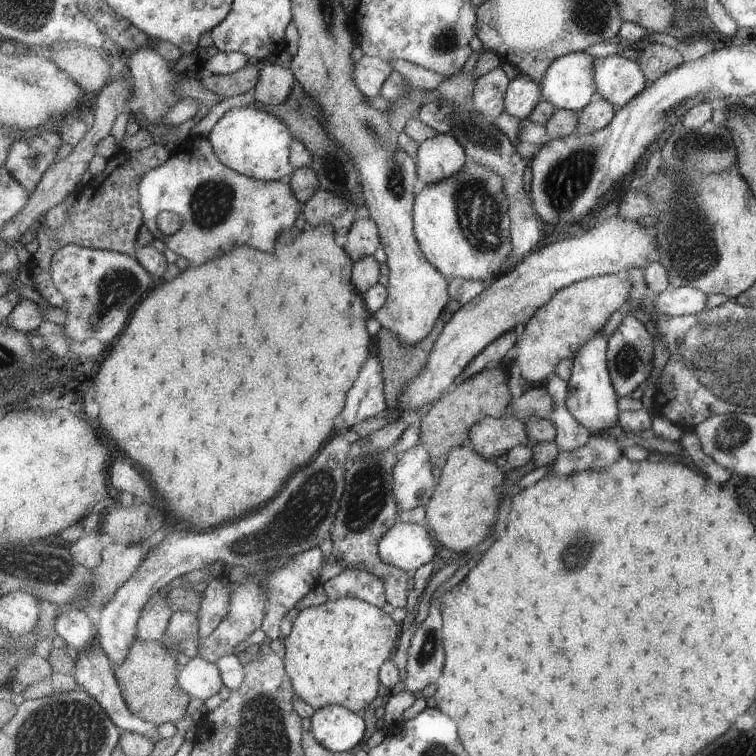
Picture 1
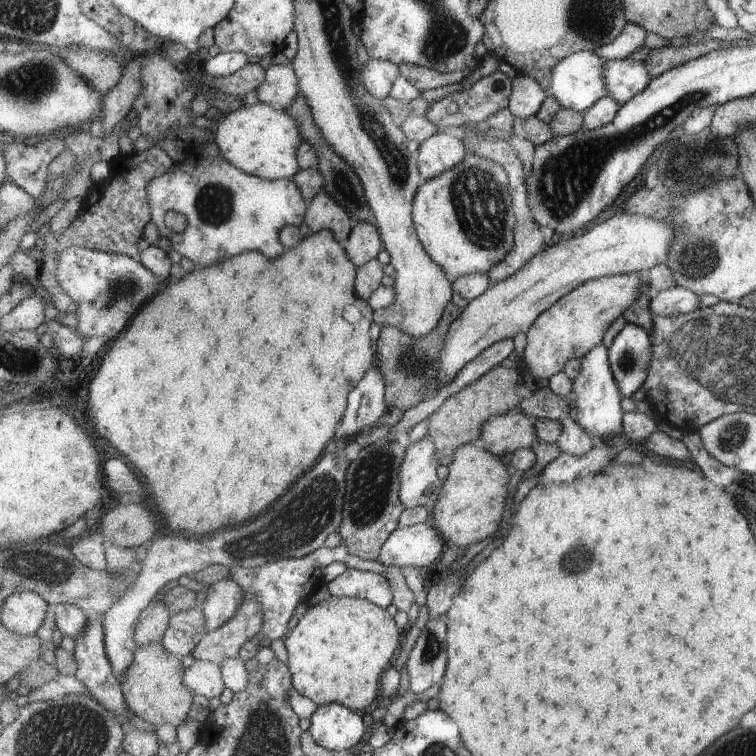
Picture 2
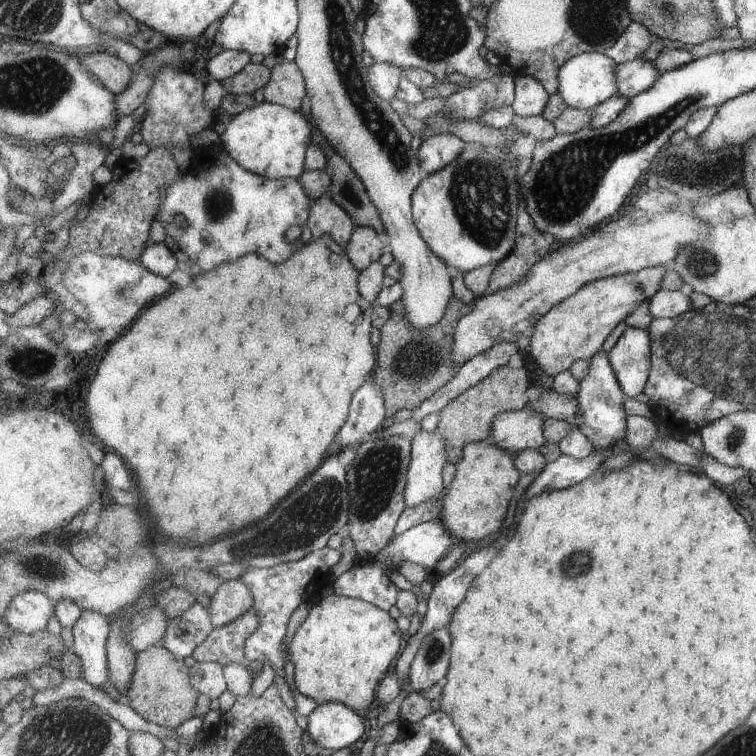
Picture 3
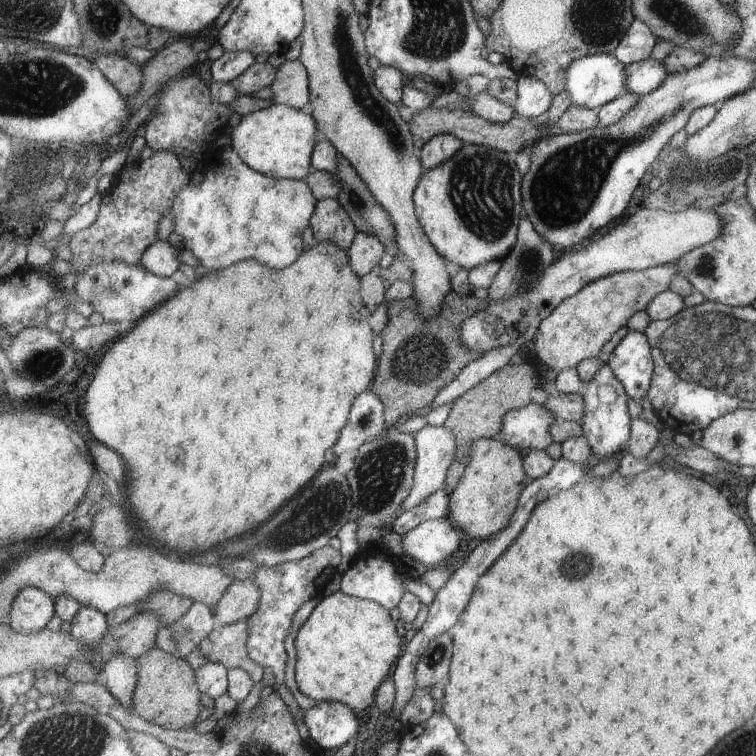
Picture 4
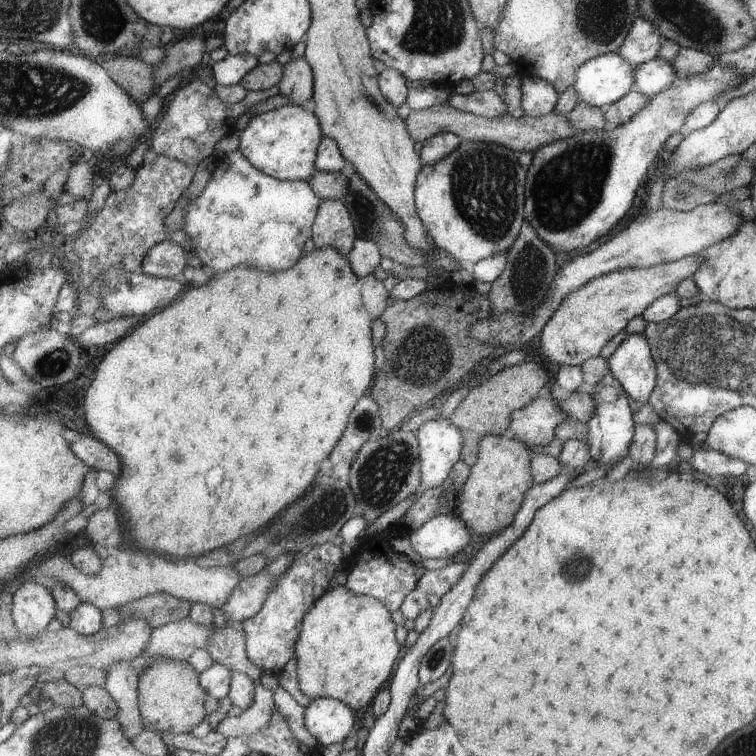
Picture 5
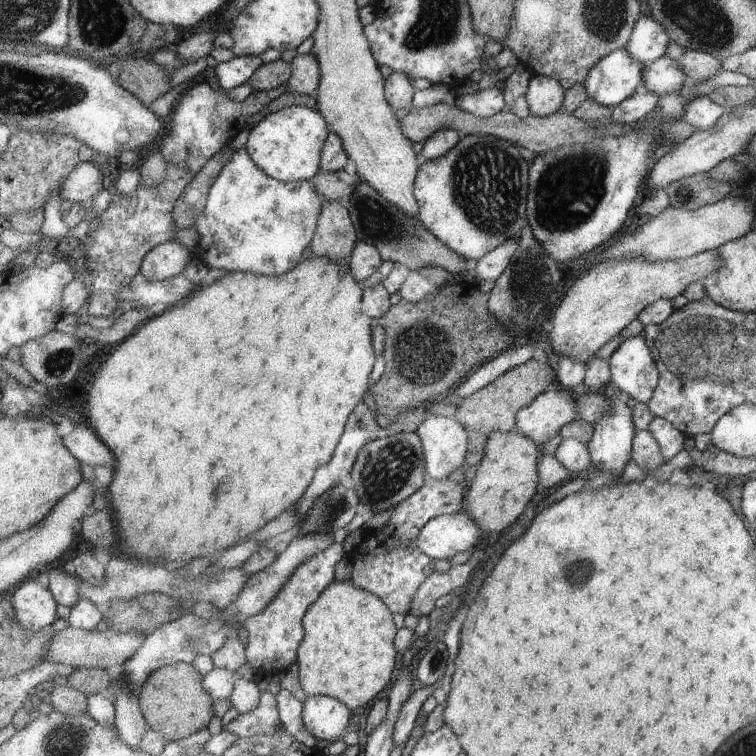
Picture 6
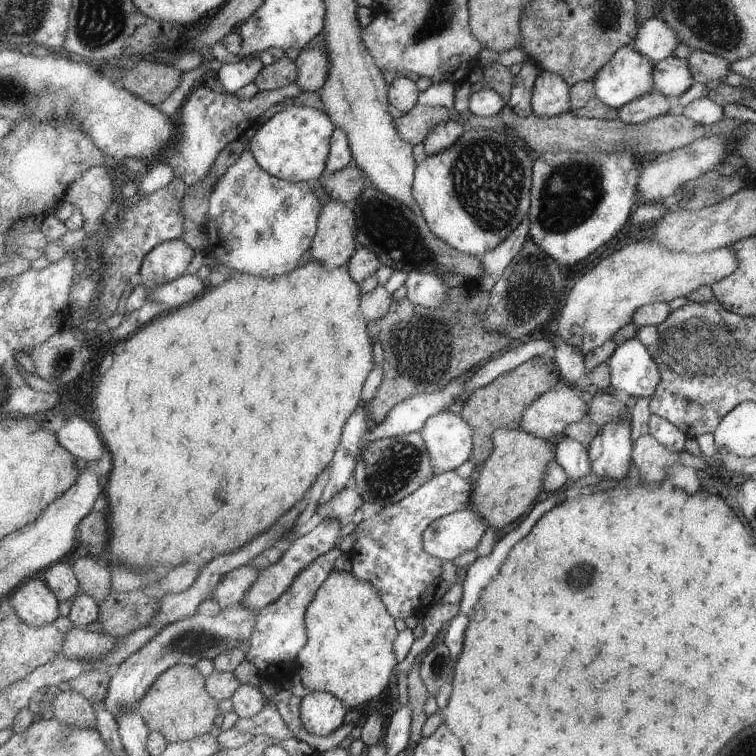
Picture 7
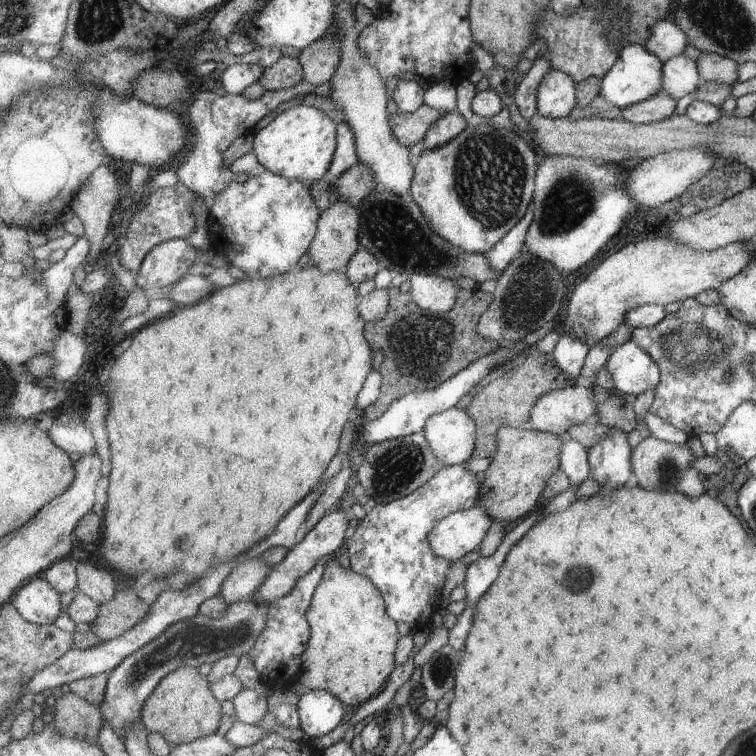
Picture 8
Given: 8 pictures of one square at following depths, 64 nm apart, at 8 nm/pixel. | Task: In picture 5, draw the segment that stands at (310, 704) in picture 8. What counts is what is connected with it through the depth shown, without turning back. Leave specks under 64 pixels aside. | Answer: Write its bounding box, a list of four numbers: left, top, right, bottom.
[305,697,359,746]

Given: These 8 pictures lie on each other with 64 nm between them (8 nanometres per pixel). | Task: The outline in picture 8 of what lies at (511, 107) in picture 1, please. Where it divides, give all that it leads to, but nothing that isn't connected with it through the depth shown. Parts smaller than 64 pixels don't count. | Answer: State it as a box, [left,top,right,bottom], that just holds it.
[539,69,578,118]

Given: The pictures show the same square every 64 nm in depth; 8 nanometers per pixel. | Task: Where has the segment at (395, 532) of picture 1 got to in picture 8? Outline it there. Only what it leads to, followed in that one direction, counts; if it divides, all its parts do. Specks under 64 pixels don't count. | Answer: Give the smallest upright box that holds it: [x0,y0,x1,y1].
[429,504,493,562]

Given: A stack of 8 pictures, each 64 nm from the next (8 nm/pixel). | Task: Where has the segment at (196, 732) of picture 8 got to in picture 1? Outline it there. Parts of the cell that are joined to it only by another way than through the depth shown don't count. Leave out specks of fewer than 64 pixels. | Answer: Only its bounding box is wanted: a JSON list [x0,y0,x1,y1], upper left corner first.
[114,638,191,725]

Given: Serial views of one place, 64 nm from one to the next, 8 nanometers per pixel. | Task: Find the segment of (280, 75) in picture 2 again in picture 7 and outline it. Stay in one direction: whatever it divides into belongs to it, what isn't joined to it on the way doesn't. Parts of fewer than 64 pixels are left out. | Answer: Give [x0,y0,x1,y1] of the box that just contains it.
[296,42,329,92]

